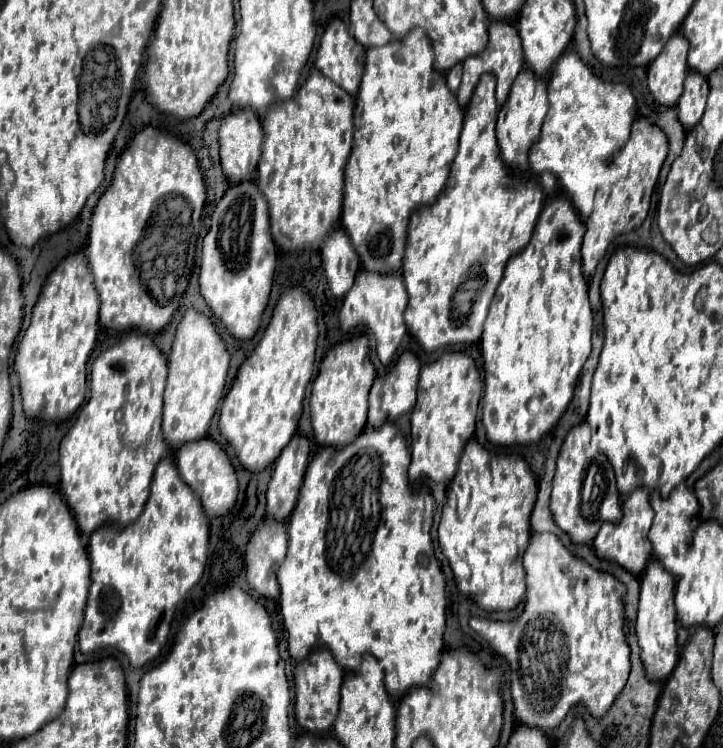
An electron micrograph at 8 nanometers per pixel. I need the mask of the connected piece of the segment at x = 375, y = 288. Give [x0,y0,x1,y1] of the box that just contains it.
[339,269,407,365]

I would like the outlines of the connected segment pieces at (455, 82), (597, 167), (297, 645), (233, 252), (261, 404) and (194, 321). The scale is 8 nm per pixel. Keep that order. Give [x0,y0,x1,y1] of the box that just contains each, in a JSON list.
[[445,63,461,93],[529,47,635,217],[277,421,445,699],[199,181,277,339],[219,285,319,471],[163,309,229,447]]

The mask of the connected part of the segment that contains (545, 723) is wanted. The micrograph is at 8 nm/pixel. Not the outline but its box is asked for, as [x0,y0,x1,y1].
[469,533,631,731]

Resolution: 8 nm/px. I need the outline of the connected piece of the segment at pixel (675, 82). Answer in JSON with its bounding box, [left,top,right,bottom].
[649,33,687,105]

